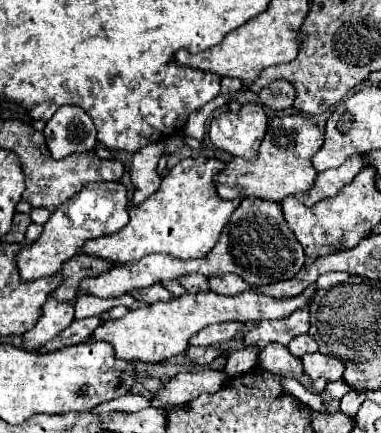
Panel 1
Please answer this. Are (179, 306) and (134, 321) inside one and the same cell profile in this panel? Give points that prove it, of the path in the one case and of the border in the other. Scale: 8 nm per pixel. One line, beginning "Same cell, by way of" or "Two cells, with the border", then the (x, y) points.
Same cell, by way of (160, 320)

